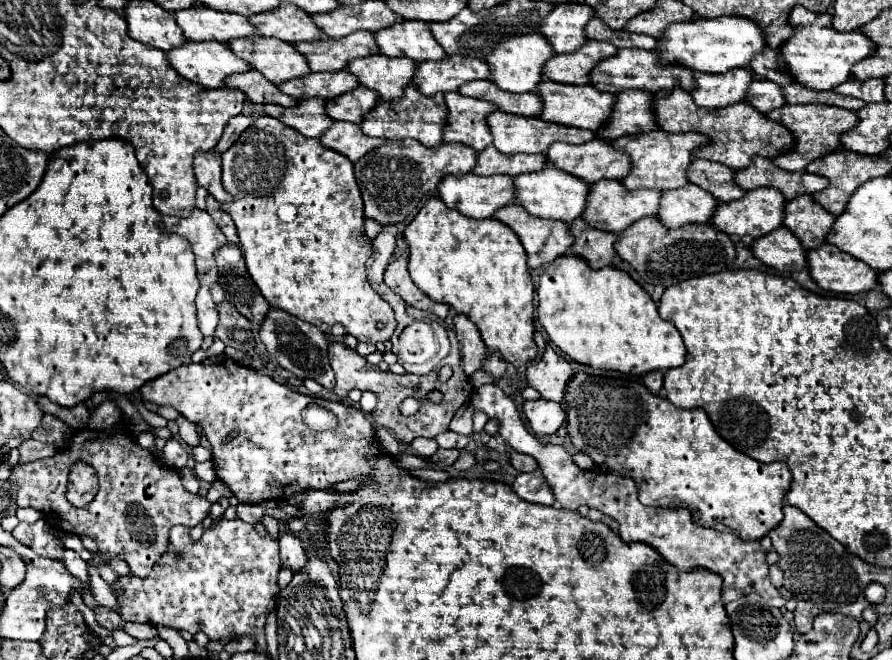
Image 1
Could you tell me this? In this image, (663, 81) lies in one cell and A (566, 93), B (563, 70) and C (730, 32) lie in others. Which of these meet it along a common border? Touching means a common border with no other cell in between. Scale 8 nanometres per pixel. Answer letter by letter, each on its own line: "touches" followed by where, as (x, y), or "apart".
A: touches (602, 91)
B: touches (598, 64)
C: touches (672, 63)

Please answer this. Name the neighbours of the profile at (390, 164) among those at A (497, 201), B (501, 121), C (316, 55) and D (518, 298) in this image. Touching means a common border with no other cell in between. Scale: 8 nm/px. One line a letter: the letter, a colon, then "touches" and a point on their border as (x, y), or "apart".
A: touches (452, 175)
B: apart
C: apart
D: touches (416, 214)

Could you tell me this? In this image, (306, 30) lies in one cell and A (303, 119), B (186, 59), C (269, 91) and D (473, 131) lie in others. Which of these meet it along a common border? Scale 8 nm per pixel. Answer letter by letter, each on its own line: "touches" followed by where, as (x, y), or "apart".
A: apart
B: apart
C: apart
D: apart

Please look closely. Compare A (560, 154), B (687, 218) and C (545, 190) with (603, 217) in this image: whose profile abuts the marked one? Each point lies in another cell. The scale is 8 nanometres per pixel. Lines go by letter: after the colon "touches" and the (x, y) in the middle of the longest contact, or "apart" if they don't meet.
A: touches (606, 178)
B: touches (659, 203)
C: touches (586, 200)

